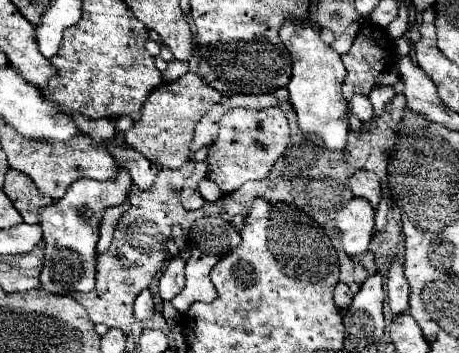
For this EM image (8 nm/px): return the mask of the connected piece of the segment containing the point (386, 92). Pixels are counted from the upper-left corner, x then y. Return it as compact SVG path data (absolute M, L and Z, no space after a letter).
M376 87L376 89L372 89L372 93L368 97L370 97L372 105L374 105L374 117L380 117L380 113L394 99L394 95L396 93L392 91L392 87Z

